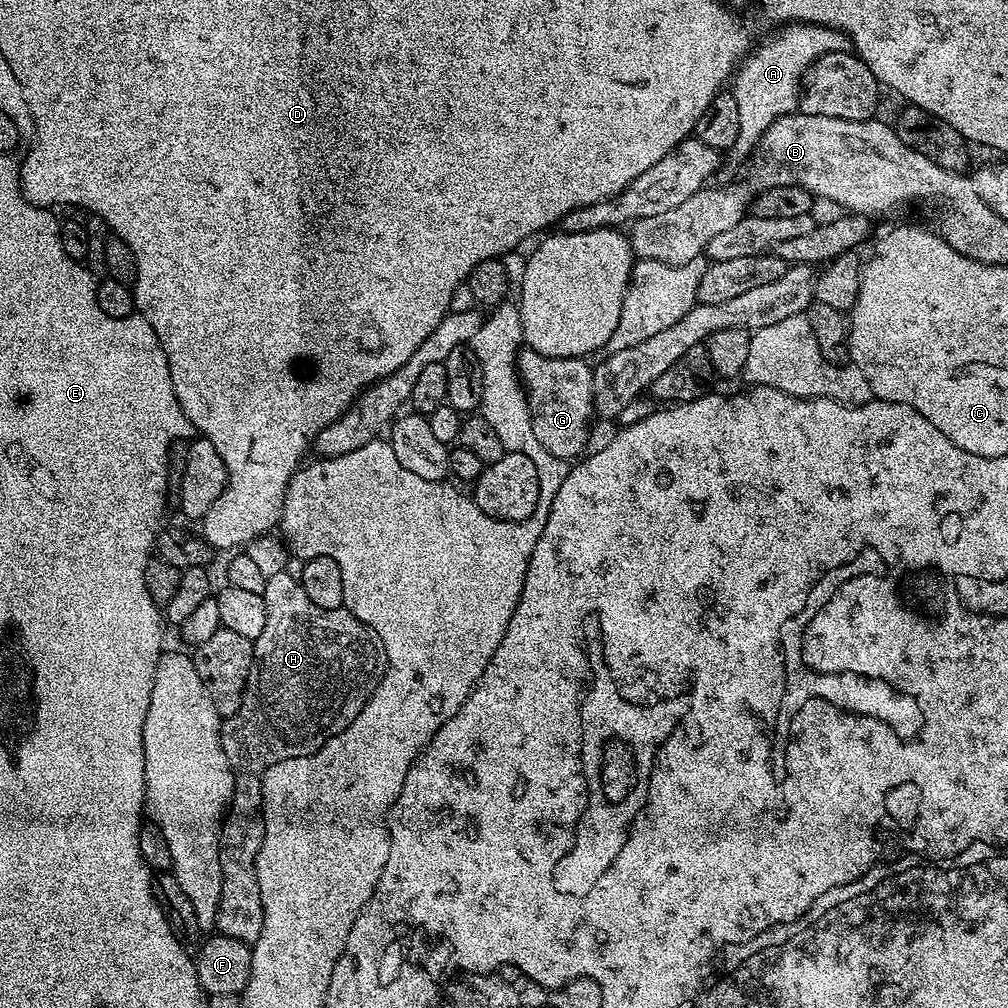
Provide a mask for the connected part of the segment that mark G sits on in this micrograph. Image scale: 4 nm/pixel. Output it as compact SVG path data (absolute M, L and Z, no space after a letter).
M521 347L516 357L516 370L524 386L524 394L528 397L528 409L534 426L534 438L554 454L554 458L572 462L585 455L584 447L588 444L588 423L594 420L592 399L594 398L593 365L584 358L550 358L538 354L533 348Z

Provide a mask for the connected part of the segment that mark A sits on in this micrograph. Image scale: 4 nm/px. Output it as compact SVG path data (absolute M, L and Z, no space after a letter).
M788 22L781 28L784 29L774 33L757 52L755 49L737 67L731 81L730 91L734 102L738 102L738 142L734 142L730 156L736 160L746 159L748 151L759 145L768 127L780 116L797 111L800 102L800 80L804 71L819 56L831 52L847 52L850 48L849 37L835 28L823 29L819 24L799 22Z

